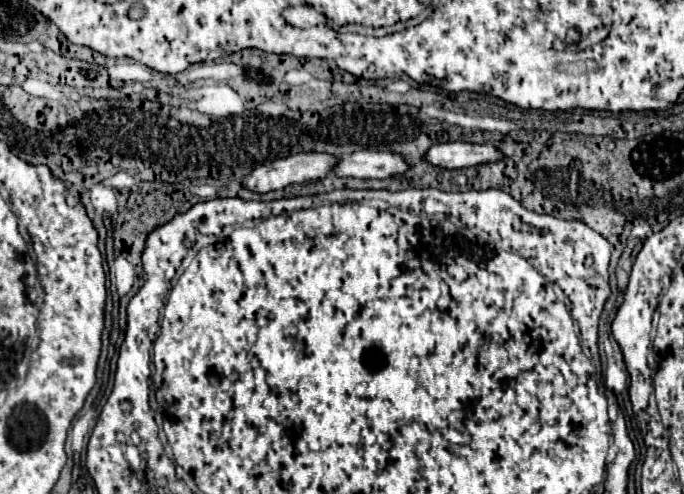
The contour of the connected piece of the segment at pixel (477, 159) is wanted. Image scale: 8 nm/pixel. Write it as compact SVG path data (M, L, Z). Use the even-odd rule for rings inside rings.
M448 142L436 144L426 152L426 160L444 168L470 168L486 162L498 162L504 154L490 144L470 144L470 142Z

